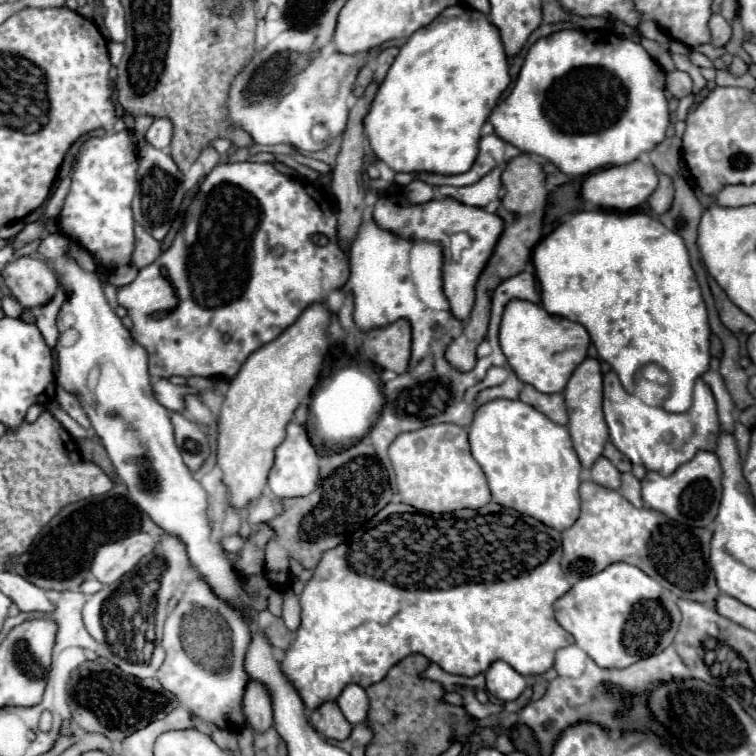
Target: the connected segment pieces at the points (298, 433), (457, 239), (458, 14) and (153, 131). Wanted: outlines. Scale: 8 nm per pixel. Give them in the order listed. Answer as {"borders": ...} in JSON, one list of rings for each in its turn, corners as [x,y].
{"borders":[[[[290,422],[286,428],[286,438],[284,442],[276,448],[276,460],[268,476],[268,486],[278,498],[292,498],[292,496],[306,496],[316,488],[318,480],[318,464],[320,456],[316,454],[314,446],[308,440],[306,428],[300,424]]],[[[382,196],[374,204],[374,222],[398,238],[412,240],[412,242],[436,242],[442,246],[444,252],[444,266],[442,266],[442,288],[444,296],[450,302],[450,312],[456,320],[468,320],[470,310],[474,306],[474,286],[484,270],[498,236],[502,234],[502,218],[496,214],[484,212],[484,208],[474,208],[456,202],[454,198],[444,200],[430,200],[426,204],[410,204],[402,200],[402,196]]],[[[450,6],[428,26],[414,32],[394,58],[364,118],[368,144],[376,158],[394,172],[464,174],[476,160],[480,130],[508,84],[508,62],[498,30],[482,12],[468,6]]],[[[158,118],[152,122],[152,126],[146,132],[146,142],[156,148],[166,148],[172,138],[172,126],[168,118]]]]}

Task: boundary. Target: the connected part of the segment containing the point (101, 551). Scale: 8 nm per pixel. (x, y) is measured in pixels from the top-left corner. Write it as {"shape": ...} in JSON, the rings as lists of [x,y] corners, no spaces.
{"shape":[[[136,532],[116,542],[106,542],[96,548],[92,558],[92,574],[102,584],[112,584],[130,572],[144,554],[150,554],[156,548],[156,538],[146,532]]]}

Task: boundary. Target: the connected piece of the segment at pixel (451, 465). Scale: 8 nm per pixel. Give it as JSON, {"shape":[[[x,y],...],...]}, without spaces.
{"shape":[[[436,424],[400,434],[390,444],[388,456],[404,504],[424,512],[454,512],[460,508],[480,508],[490,502],[486,476],[470,454],[466,430],[456,424]]]}

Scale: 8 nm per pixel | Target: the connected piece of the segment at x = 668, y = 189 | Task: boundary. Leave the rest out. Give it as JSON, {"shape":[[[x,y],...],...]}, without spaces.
{"shape":[[[658,172],[658,188],[652,192],[652,196],[648,198],[648,206],[652,212],[656,214],[664,214],[670,204],[672,204],[672,198],[674,198],[674,184],[672,184],[672,178]]]}

